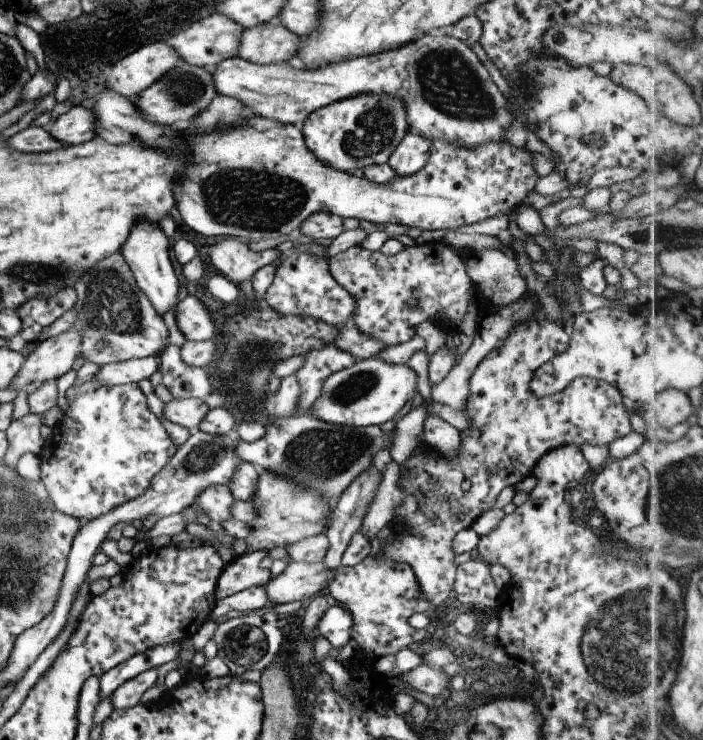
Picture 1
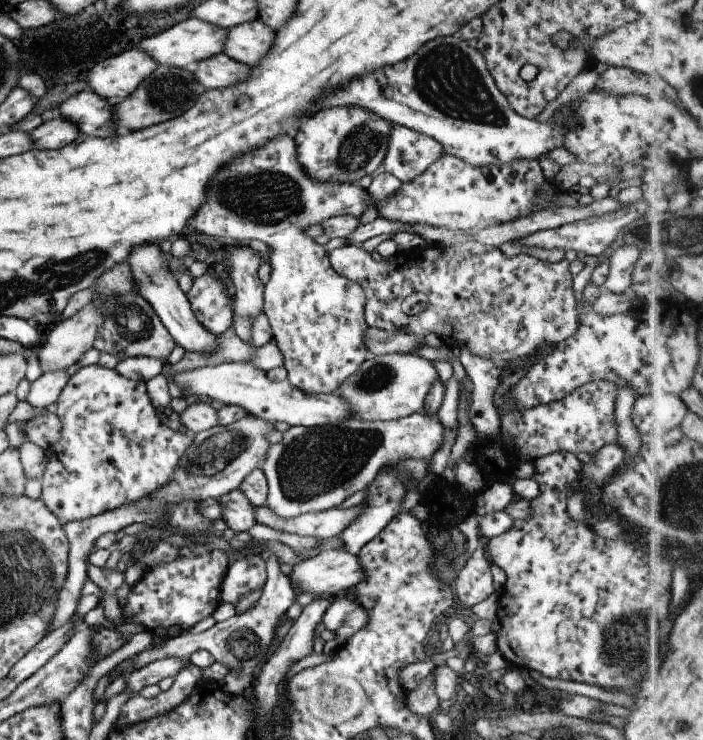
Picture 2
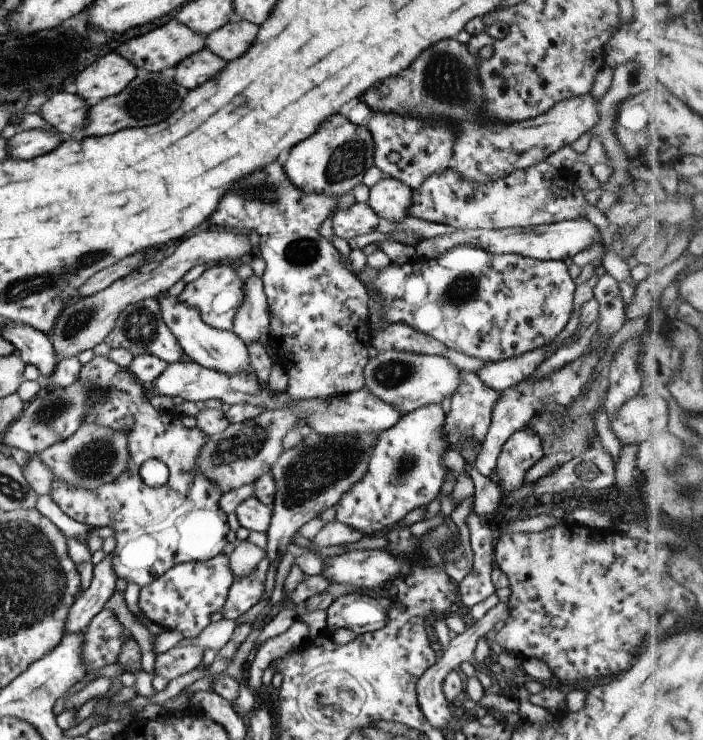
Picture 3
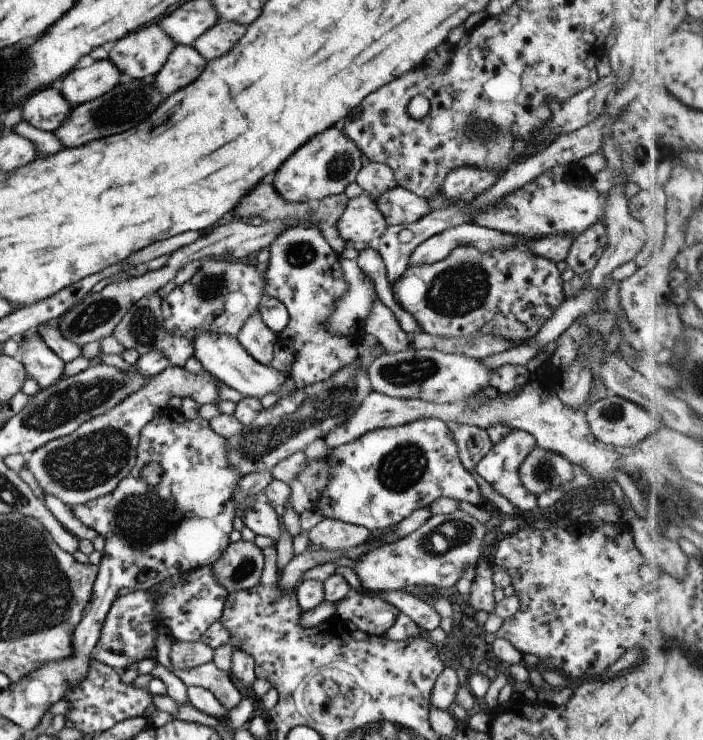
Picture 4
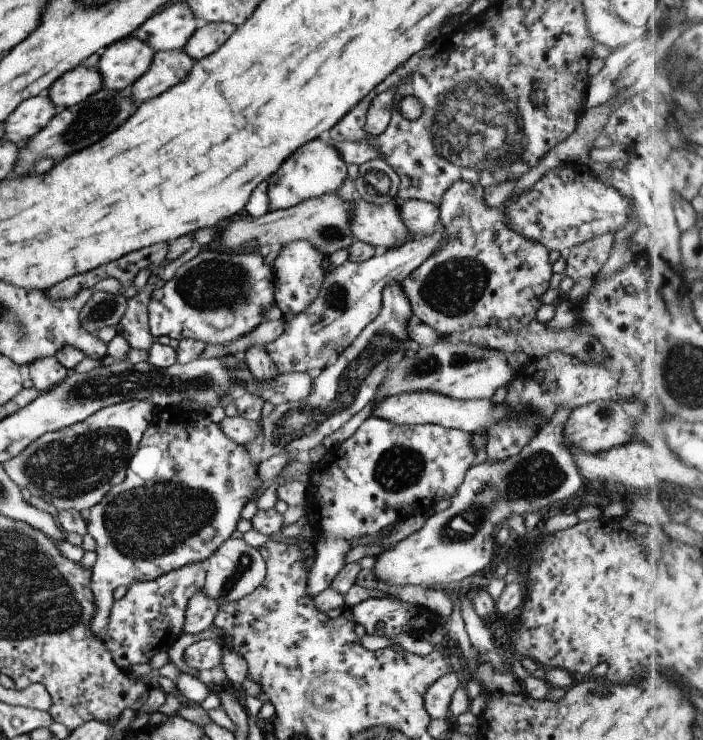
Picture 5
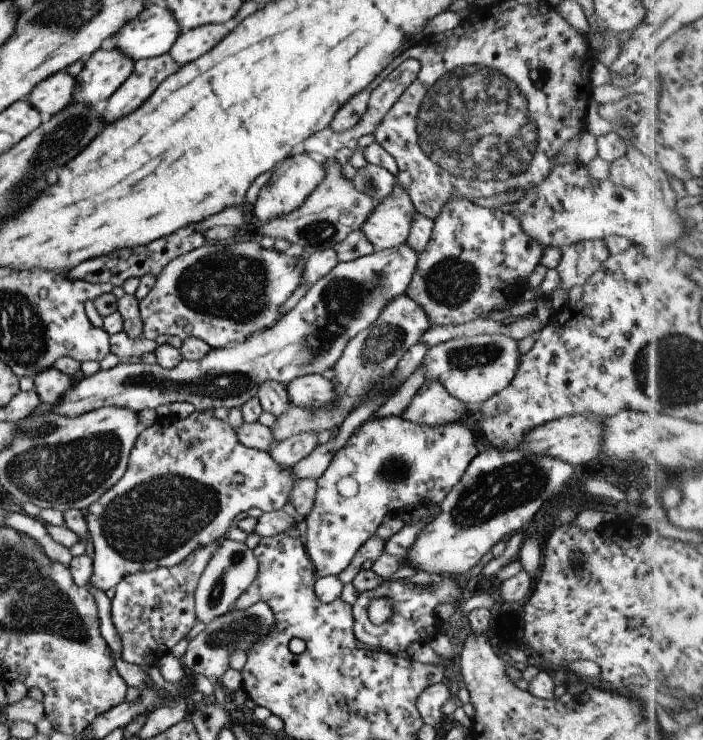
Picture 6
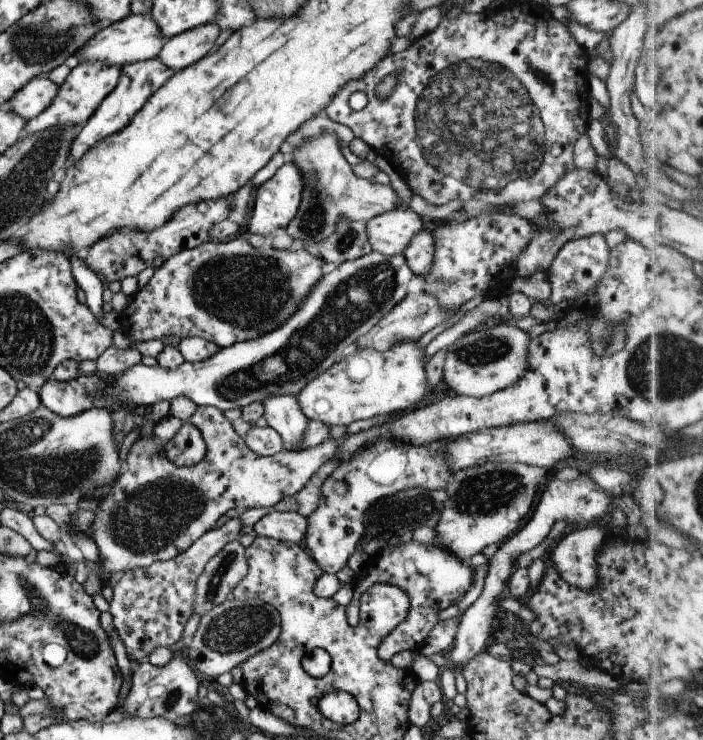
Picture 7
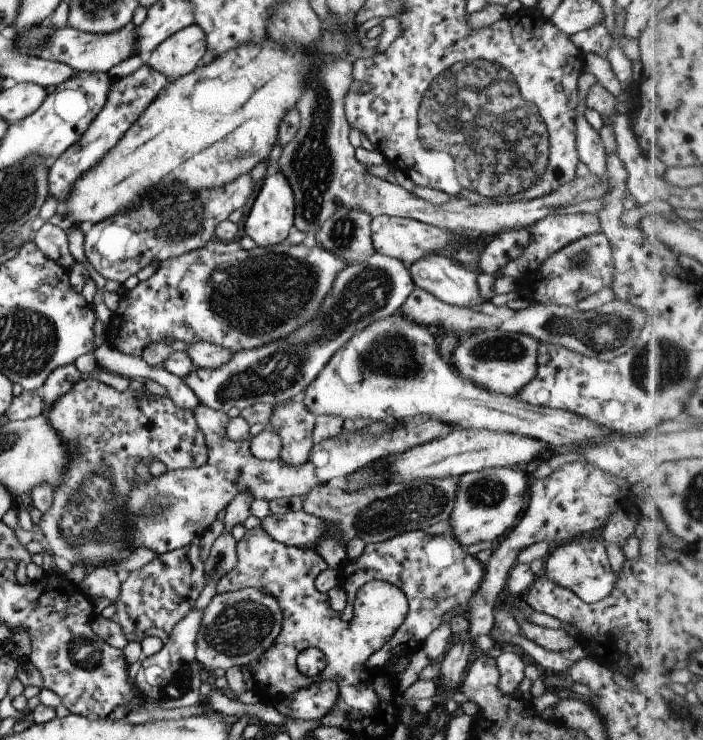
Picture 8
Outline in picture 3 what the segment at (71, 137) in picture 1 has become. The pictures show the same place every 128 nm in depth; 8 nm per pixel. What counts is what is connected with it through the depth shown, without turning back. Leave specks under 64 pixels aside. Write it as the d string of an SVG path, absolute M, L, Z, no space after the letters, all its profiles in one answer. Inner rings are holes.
M34 128L16 133L8 139L8 157L30 160L42 156L62 142L60 132L47 128Z

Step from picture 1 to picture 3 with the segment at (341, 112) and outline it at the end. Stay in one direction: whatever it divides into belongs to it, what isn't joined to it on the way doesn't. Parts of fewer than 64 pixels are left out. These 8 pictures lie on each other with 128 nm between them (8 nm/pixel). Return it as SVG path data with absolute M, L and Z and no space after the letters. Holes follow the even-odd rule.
M336 114L334 118L330 118L328 122L324 122L322 130L318 130L314 136L300 142L298 146L294 146L288 154L288 160L284 162L286 176L298 190L302 190L304 194L326 194L326 196L340 196L352 192L358 184L363 182L364 174L370 170L371 166L375 165L374 138L370 130L366 126L352 124L342 114Z

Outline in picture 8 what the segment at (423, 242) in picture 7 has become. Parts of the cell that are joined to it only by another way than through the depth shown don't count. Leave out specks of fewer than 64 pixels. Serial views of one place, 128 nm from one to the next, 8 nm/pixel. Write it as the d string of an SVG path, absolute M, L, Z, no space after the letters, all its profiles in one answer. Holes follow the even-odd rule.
M448 253L426 254L408 267L414 286L434 294L438 300L444 300L450 304L456 304L456 306L464 306L464 308L476 308L478 304L484 302L484 298L478 290L478 274L458 266Z

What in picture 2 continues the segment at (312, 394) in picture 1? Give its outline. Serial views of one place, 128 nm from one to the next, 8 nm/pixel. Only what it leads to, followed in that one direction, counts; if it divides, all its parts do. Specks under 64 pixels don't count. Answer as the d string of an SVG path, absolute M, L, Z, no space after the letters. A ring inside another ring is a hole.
M278 136L268 146L262 146L262 150L246 154L244 158L232 162L228 168L222 168L208 186L206 204L190 222L194 229L212 238L227 236L243 243L262 240L270 248L269 265L272 269L270 280L264 288L263 311L272 328L272 340L282 352L287 379L292 386L308 394L334 394L342 382L357 372L364 360L373 357L364 346L364 333L369 328L364 318L364 292L358 284L332 270L329 252L313 238L306 236L308 226L321 224L338 215L360 217L372 205L377 216L390 222L402 222L412 226L419 224L451 231L476 228L482 230L488 226L498 226L516 218L530 216L552 202L551 196L540 196L540 188L546 179L538 160L531 162L520 158L510 164L476 168L452 154L445 153L413 181L402 182L400 190L392 198L384 202L374 202L366 188L356 187L350 182L316 182L314 178L310 178L310 174L306 174L306 170L302 170L296 156L298 154L294 150L294 140L290 136Z

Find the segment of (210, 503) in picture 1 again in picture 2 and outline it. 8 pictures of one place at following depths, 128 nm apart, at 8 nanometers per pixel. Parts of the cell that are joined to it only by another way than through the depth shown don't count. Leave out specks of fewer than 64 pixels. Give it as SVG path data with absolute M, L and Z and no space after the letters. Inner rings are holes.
M232 490L224 494L222 498L218 498L217 501L222 506L222 520L234 532L250 530L257 523L254 507L240 490Z

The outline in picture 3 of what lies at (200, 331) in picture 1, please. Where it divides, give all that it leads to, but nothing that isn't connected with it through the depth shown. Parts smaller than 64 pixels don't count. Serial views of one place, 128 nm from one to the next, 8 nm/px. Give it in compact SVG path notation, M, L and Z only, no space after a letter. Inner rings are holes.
M232 263L209 264L202 276L188 283L177 298L186 306L194 308L206 324L230 331L233 330L234 316L244 302L244 281L240 280Z

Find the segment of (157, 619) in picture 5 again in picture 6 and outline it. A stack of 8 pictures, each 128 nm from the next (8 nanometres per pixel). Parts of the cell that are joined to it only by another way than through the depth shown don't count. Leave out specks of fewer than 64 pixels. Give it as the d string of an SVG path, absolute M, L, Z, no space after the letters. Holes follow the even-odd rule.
M212 542L194 550L184 562L172 568L157 566L152 572L129 574L118 582L111 599L111 616L122 643L122 660L141 667L154 666L192 630L198 621L194 602L198 580L218 544Z

